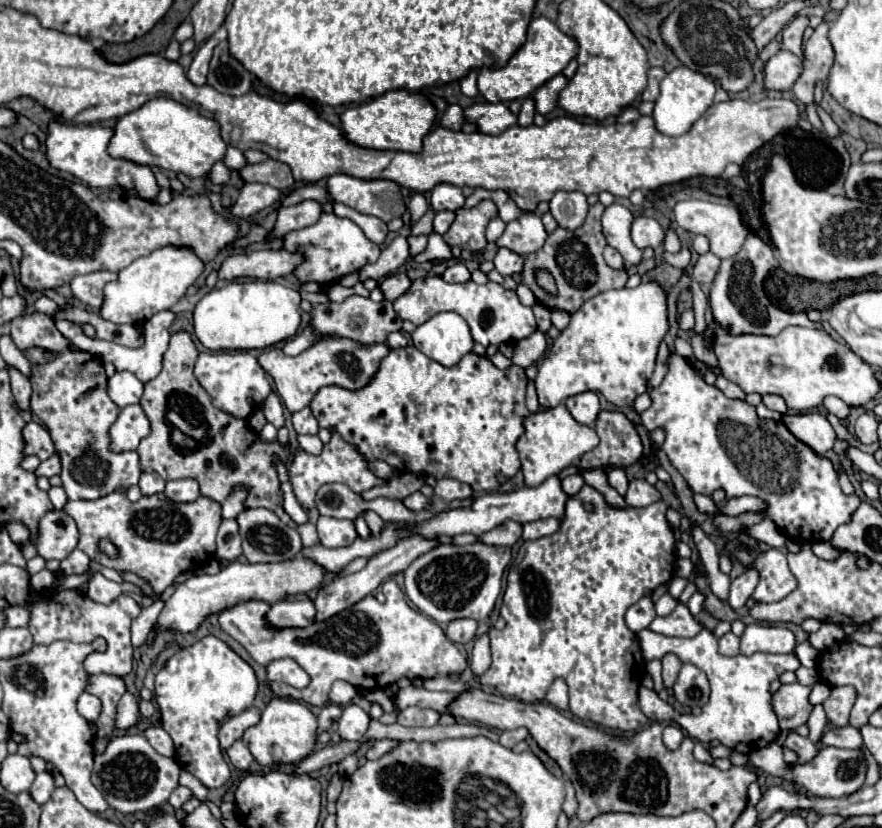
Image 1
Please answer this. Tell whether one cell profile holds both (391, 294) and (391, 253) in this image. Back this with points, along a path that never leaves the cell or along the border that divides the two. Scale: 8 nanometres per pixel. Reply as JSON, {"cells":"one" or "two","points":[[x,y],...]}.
{"cells":"two","points":[[380,281],[382,278],[388,277],[392,272],[397,272],[398,270],[403,269]]}

